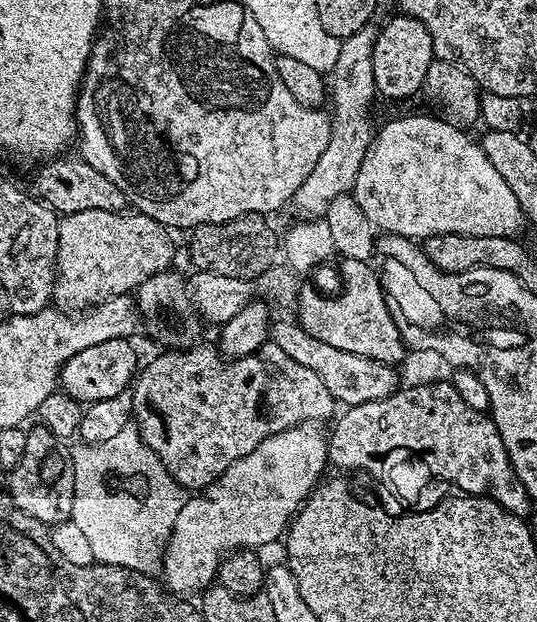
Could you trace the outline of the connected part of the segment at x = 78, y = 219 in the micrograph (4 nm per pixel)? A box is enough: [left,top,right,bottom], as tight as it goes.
[54,210,173,312]

